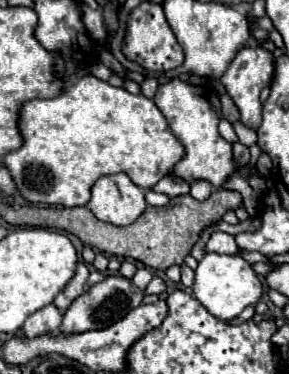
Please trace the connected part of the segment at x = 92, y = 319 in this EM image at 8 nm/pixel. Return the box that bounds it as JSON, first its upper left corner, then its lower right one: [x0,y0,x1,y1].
[58,274,144,334]

